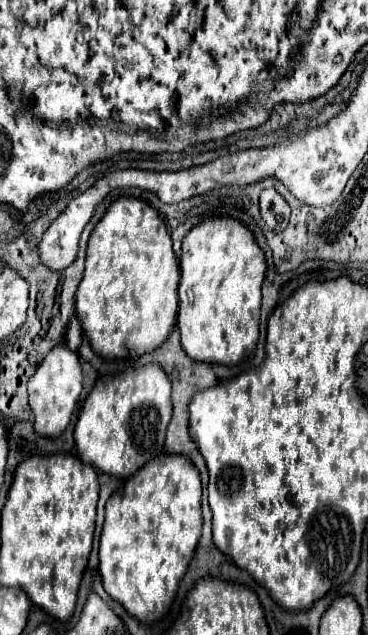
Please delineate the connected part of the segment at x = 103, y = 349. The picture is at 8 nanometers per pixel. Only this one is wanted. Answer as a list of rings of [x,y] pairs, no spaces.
[[[120,197],[108,207],[106,215],[90,235],[86,269],[76,289],[74,307],[82,331],[88,335],[94,353],[102,359],[112,361],[140,357],[144,353],[152,353],[168,339],[178,315],[178,259],[172,251],[170,231],[154,207],[134,197]]]

